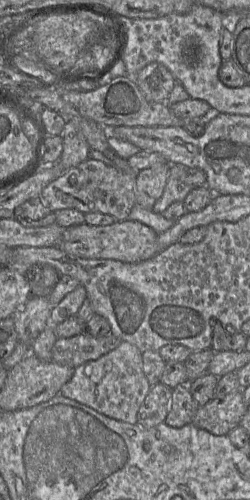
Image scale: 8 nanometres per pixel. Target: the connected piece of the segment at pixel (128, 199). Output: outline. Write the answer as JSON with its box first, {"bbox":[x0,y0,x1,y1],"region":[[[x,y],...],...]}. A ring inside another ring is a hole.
{"bbox":[40,158,136,221],"region":[[[88,158],[71,167],[49,183],[40,195],[43,203],[54,211],[77,209],[82,213],[102,213],[114,216],[117,221],[128,219],[136,202],[136,173],[124,173],[114,166]]]}

